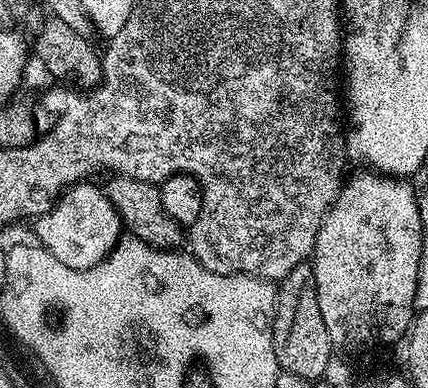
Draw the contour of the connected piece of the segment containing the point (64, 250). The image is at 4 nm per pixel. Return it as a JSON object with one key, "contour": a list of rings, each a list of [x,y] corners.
{"contour":[[[86,180],[70,186],[58,198],[53,209],[48,214],[42,214],[35,222],[36,241],[49,250],[59,264],[67,264],[67,268],[86,270],[103,262],[123,237],[123,223],[115,204],[111,204],[100,185],[97,187],[93,184]]]}

